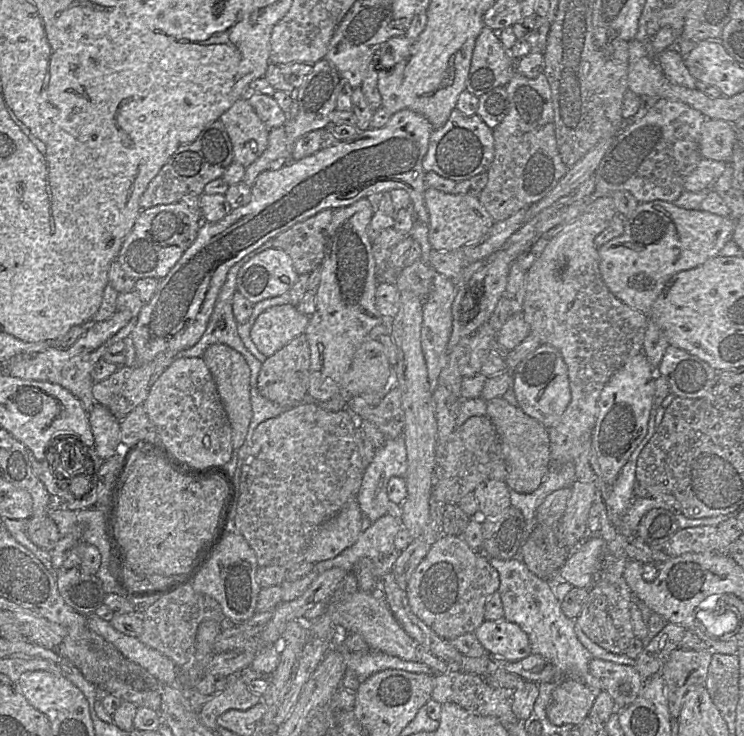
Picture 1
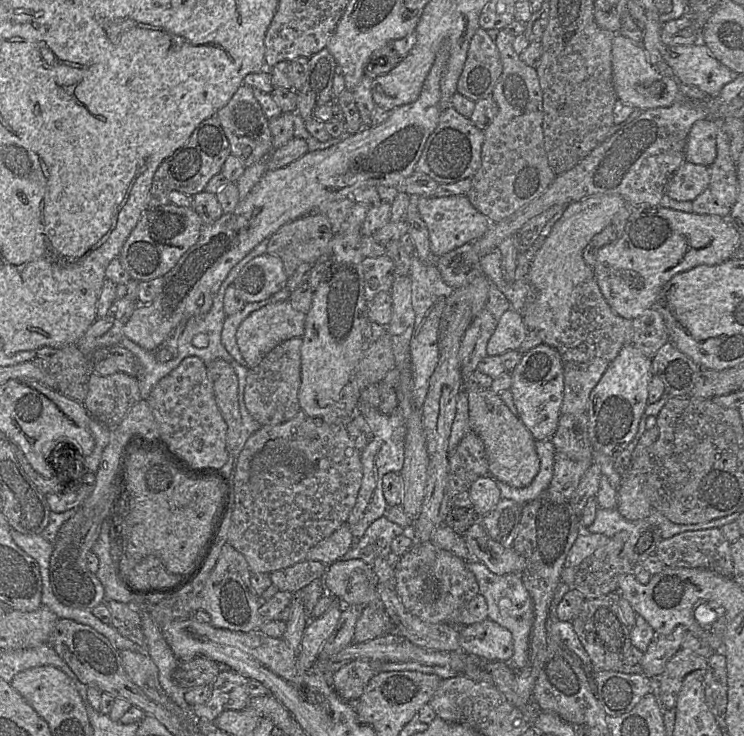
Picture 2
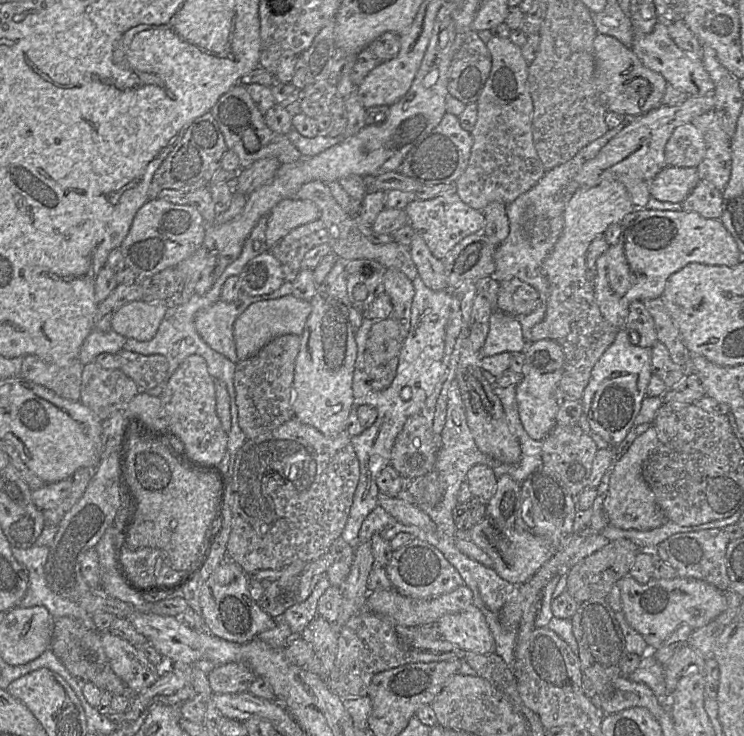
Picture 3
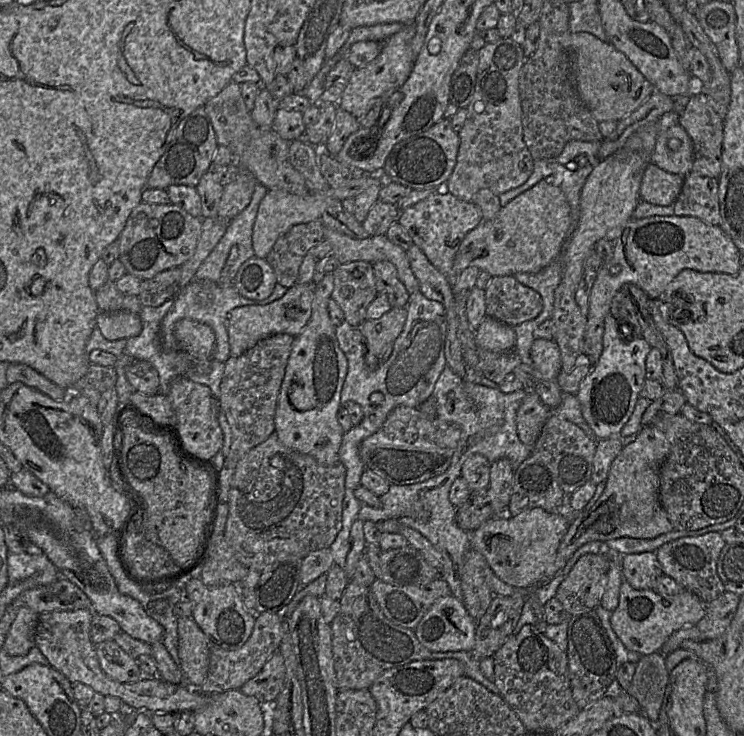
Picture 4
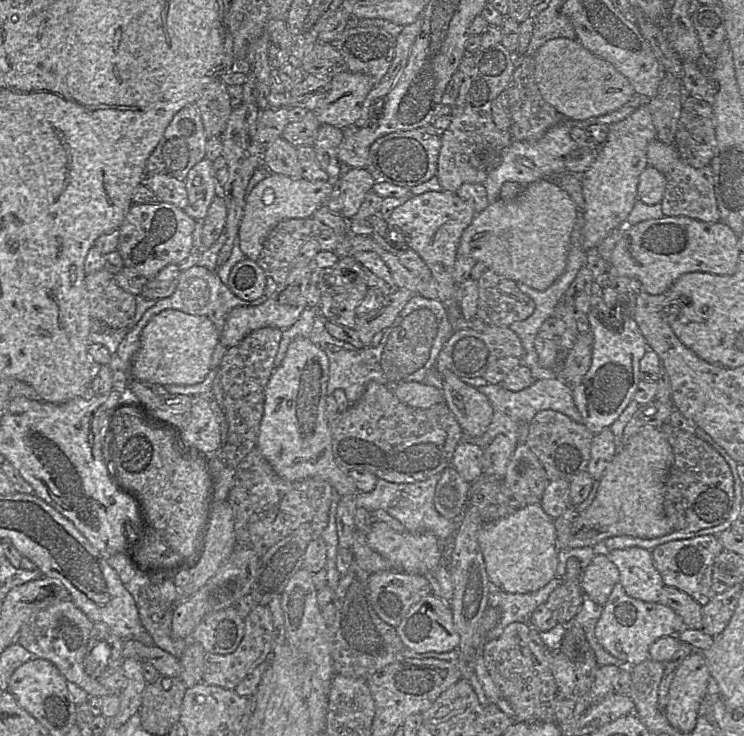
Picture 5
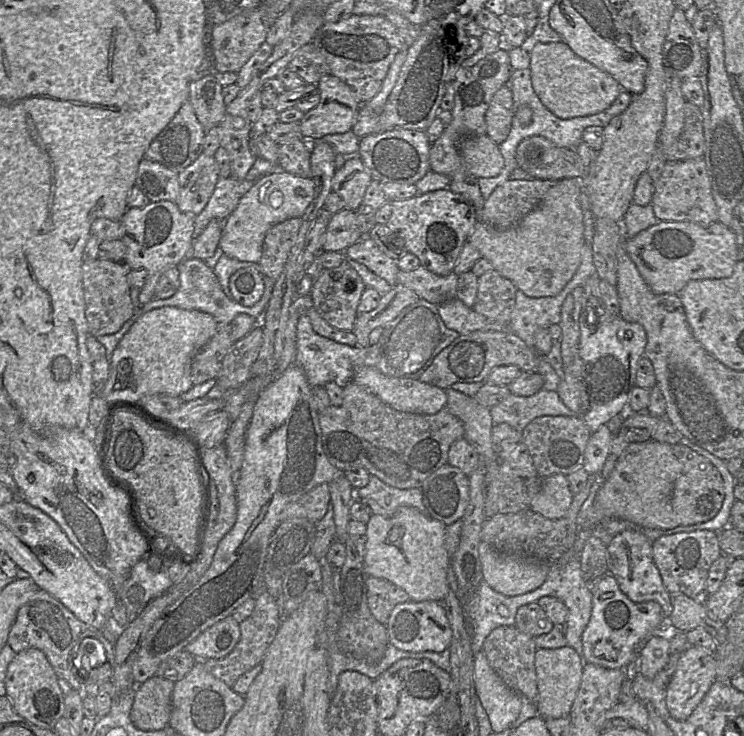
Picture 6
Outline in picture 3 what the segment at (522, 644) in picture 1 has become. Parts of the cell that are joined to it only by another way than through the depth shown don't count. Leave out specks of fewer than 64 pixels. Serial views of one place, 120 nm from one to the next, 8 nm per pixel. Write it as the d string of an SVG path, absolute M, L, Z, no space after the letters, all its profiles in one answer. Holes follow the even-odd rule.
M469 605L465 610L455 614L442 616L435 623L443 640L449 641L459 648L478 654L495 652L495 640L484 614L475 605Z

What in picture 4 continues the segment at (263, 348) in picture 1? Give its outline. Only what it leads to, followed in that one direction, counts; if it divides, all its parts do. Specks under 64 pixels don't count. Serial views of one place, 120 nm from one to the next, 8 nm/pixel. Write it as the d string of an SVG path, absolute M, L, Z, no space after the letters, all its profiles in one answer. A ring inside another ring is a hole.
M297 282L279 299L267 305L247 305L232 309L227 314L227 330L231 356L240 356L259 341L274 334L297 337L307 325L312 314L314 284Z

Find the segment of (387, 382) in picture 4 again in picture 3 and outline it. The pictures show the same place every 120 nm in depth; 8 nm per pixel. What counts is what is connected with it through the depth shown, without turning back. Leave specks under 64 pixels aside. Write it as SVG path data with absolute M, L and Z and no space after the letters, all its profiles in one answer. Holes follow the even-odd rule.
M420 276L413 280L415 296L412 302L411 323L407 337L399 353L399 364L392 384L385 390L374 390L364 371L364 353L369 332L375 320L364 318L356 330L357 359L353 378L354 409L362 405L374 407L378 412L375 423L360 435L351 437L351 443L360 464L360 478L353 503L341 537L355 548L363 521L378 506L379 488L377 477L382 469L390 465L391 453L398 434L407 419L422 412L427 398L433 393L444 375L446 326L450 317L452 290L434 291L428 288Z

